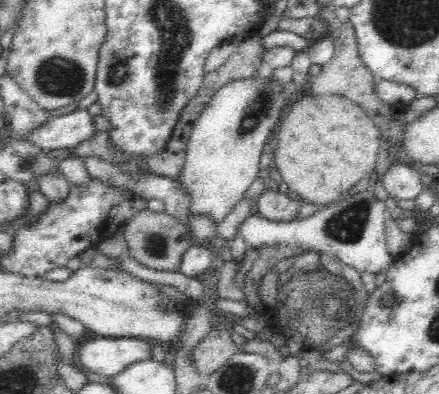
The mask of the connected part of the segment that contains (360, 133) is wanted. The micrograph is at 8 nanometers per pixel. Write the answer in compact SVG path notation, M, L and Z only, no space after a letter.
M302 93L289 105L277 127L278 144L276 150L272 152L271 168L279 172L289 194L304 204L311 203L319 207L332 204L374 170L382 136L362 107L346 97L334 95L315 97Z

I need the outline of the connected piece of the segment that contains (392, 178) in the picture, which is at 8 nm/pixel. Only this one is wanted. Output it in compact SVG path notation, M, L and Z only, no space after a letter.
M402 161L390 165L383 182L388 198L392 200L414 201L423 190L421 175Z

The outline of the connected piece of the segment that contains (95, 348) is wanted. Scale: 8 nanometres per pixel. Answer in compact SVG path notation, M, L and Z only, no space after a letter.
M102 337L88 341L80 339L74 360L77 368L84 373L94 372L111 377L136 360L152 358L151 343L140 338Z

